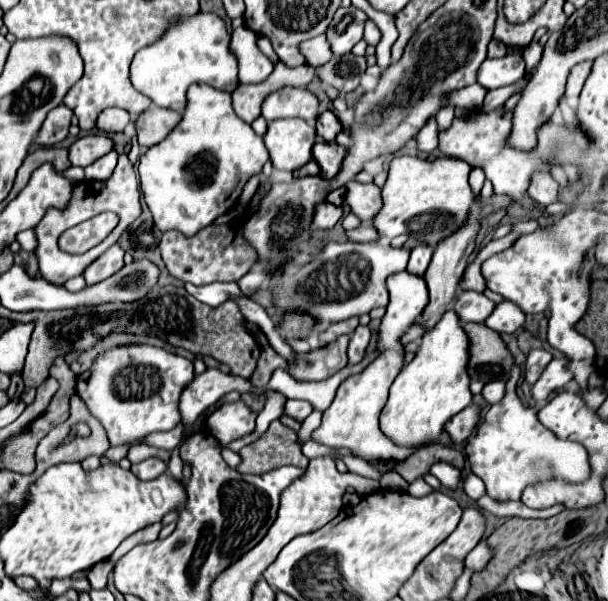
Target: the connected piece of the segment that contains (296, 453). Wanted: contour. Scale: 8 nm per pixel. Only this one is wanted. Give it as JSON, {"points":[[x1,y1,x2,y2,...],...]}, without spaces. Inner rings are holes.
{"points":[[275,419,257,441,243,447,239,455,241,463,237,465,237,471,255,475,267,473,283,465,295,465,305,469,309,463,309,459,301,453,297,433,285,427,279,419]]}

